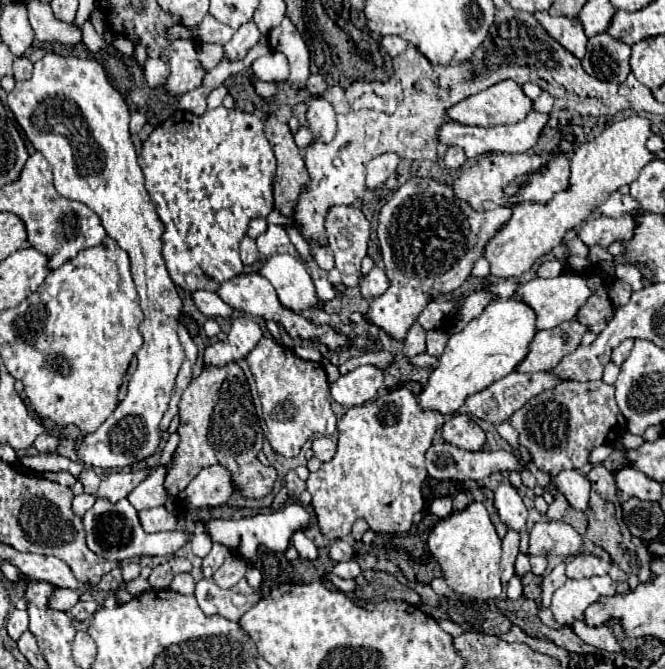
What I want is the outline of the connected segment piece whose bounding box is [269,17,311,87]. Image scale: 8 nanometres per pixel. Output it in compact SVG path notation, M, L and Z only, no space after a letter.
M285 17L283 23L269 33L269 45L271 45L271 49L281 51L289 59L291 85L305 87L305 81L311 73L309 69L311 64L310 51L289 17Z

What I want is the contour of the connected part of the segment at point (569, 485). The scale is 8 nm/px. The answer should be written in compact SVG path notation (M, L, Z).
M561 471L555 477L555 483L559 491L567 497L573 509L585 511L589 507L589 491L591 491L591 481L579 473L579 471Z

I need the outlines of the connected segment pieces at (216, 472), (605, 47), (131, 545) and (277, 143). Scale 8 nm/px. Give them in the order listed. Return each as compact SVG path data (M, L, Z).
M223 465L205 467L181 493L181 499L189 503L189 507L221 507L229 501L229 497L237 491L233 473Z
M607 33L595 35L587 41L587 53L583 57L583 69L587 75L609 81L609 83L625 83L627 75L631 73L629 67L631 47L615 41Z
M97 499L95 505L83 515L83 523L87 531L89 549L103 559L119 561L119 563L133 557L143 557L143 555L173 555L191 539L191 535L181 529L175 529L169 533L145 533L139 525L135 507L127 499L121 499L117 503Z
M275 113L267 115L265 135L269 143L273 145L273 153L277 157L277 171L275 171L275 183L273 183L275 209L293 221L295 201L303 185L307 185L309 175L287 123L279 121Z

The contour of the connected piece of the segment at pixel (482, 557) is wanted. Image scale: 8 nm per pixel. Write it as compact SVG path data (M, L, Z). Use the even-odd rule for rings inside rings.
M481 501L469 503L463 511L455 511L441 519L429 533L429 553L437 559L443 569L447 585L461 595L471 599L497 599L503 591L499 579L501 559L501 537L491 523L489 511Z

